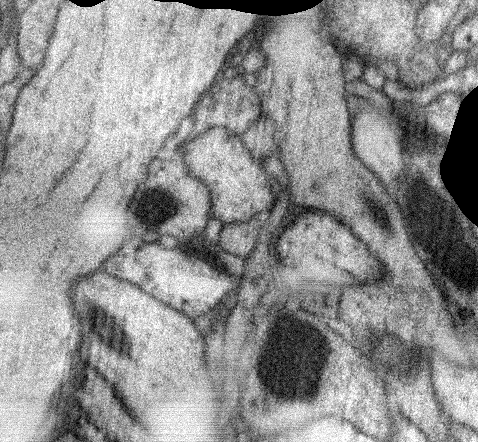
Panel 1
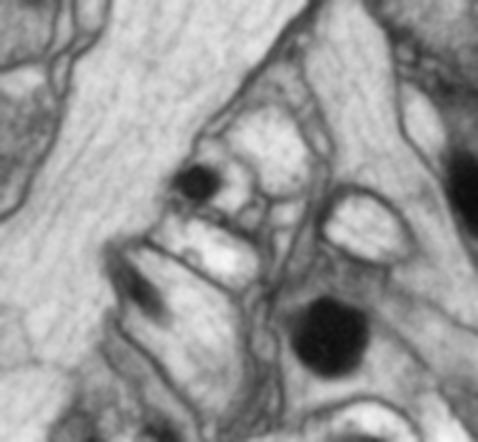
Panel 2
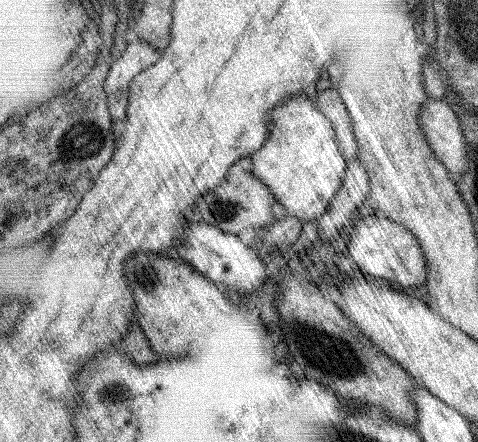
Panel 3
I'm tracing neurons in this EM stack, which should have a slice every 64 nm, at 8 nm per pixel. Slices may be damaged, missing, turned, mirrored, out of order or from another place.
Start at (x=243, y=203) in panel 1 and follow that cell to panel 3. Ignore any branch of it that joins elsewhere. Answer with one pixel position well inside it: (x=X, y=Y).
(x=304, y=164)

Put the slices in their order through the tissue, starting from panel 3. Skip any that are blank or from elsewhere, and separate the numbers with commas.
3, 2, 1

